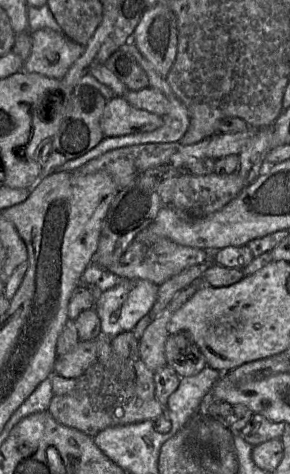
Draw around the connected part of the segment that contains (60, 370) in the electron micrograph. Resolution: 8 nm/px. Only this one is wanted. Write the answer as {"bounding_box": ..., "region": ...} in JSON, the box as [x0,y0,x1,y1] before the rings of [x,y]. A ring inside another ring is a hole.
{"bounding_box":[53,340,98,379],"region":[[[79,340],[72,351],[56,357],[53,372],[65,378],[77,379],[96,362],[98,362],[96,341]]]}

